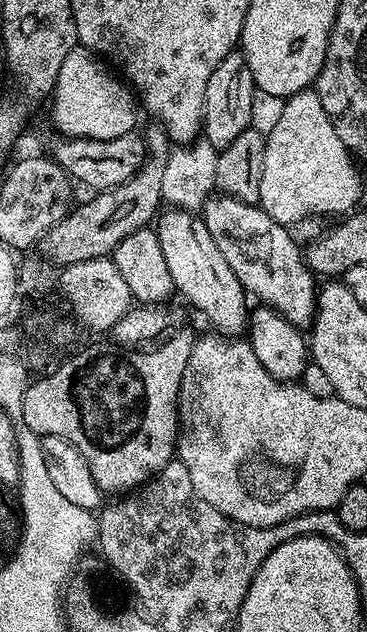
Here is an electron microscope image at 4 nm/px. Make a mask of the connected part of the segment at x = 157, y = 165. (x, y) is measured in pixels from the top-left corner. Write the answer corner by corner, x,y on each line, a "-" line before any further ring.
151,123
147,130
142,130
141,136
143,145
147,148
147,156
141,168
125,183
96,192
84,205
76,204
67,217
61,219
61,223
57,223
47,232
47,236
41,242
41,249
48,253
46,256
52,262
57,261
58,266
64,267
81,263
85,259
114,254
117,243
121,243
125,235
133,235
133,231
148,228
156,220
164,204
161,177
173,142
158,123

